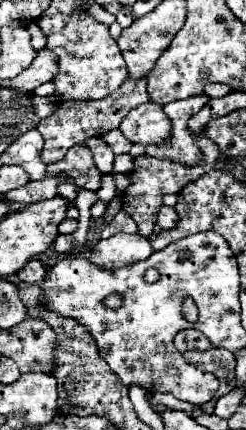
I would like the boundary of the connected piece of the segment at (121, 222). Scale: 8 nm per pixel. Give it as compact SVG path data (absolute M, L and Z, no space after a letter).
M123 210L115 216L115 220L111 224L105 226L103 230L103 238L109 238L113 234L119 234L119 232L127 232L127 234L135 234L137 232L137 224L133 222L133 218L129 218L129 214L125 214Z

